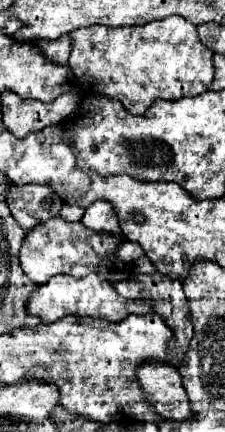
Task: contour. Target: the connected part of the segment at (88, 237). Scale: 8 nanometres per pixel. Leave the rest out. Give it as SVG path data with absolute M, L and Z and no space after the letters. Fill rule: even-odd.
M56 216L32 228L32 232L26 234L26 240L20 250L20 266L24 274L36 284L46 284L56 274L84 278L90 272L102 274L108 282L128 280L134 274L134 270L132 270L132 264L126 266L116 258L116 248L120 246L120 242L122 238L114 238L104 232L92 232L84 228L82 222L66 222L60 216ZM126 268L128 268L128 274L126 274Z

